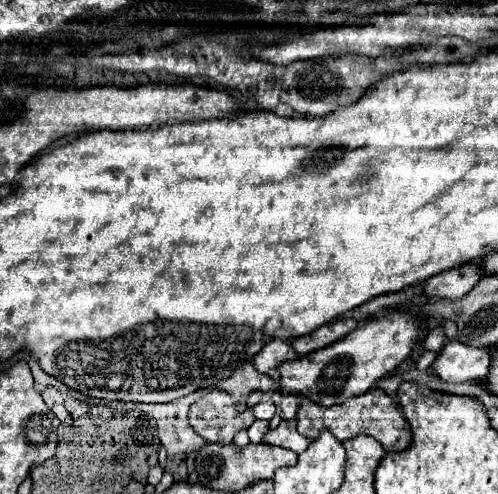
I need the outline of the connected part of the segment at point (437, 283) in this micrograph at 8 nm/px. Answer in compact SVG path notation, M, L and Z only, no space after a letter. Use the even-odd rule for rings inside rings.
M468 263L464 267L456 267L452 271L444 271L440 275L434 275L424 283L424 295L434 299L460 299L464 297L472 285L476 285L482 277L482 271L478 265Z

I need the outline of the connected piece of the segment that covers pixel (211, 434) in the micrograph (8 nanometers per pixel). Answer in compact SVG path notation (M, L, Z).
M218 389L210 391L190 407L190 425L208 443L230 443L234 433L248 429L254 419L252 409L238 415L232 397Z

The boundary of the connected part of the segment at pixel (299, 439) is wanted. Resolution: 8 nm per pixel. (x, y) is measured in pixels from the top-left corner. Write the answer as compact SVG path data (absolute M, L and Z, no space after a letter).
M284 421L274 431L266 433L264 439L262 439L262 443L266 443L266 445L278 445L278 447L290 449L294 453L302 453L310 445L310 441L296 431L296 423L284 423Z

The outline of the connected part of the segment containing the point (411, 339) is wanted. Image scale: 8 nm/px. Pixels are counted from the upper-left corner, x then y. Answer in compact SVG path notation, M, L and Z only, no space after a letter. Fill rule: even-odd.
M388 309L382 317L354 329L344 339L296 361L278 365L278 391L284 395L306 395L310 401L332 407L344 399L366 393L378 379L390 375L410 353L418 337L424 333L426 319L412 319L406 311Z

